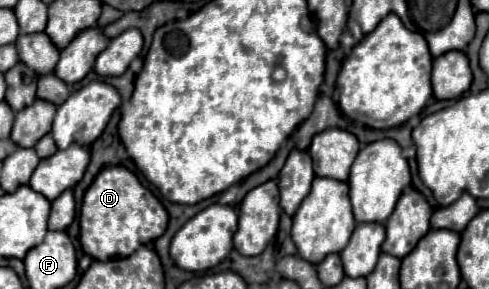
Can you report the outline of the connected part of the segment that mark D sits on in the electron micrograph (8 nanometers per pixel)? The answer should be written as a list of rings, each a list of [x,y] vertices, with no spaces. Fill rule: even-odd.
[[[109,165],[99,171],[91,187],[85,191],[79,223],[81,223],[81,245],[87,255],[99,261],[127,257],[139,245],[151,243],[161,237],[167,229],[167,211],[161,201],[141,185],[135,173],[121,165]]]

